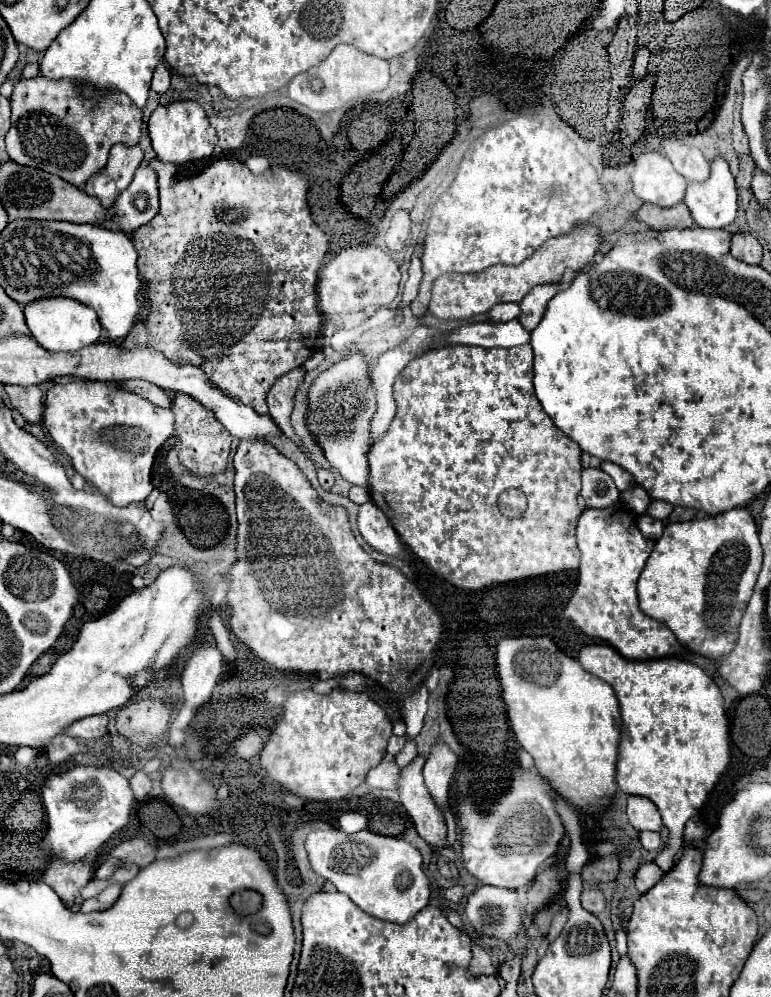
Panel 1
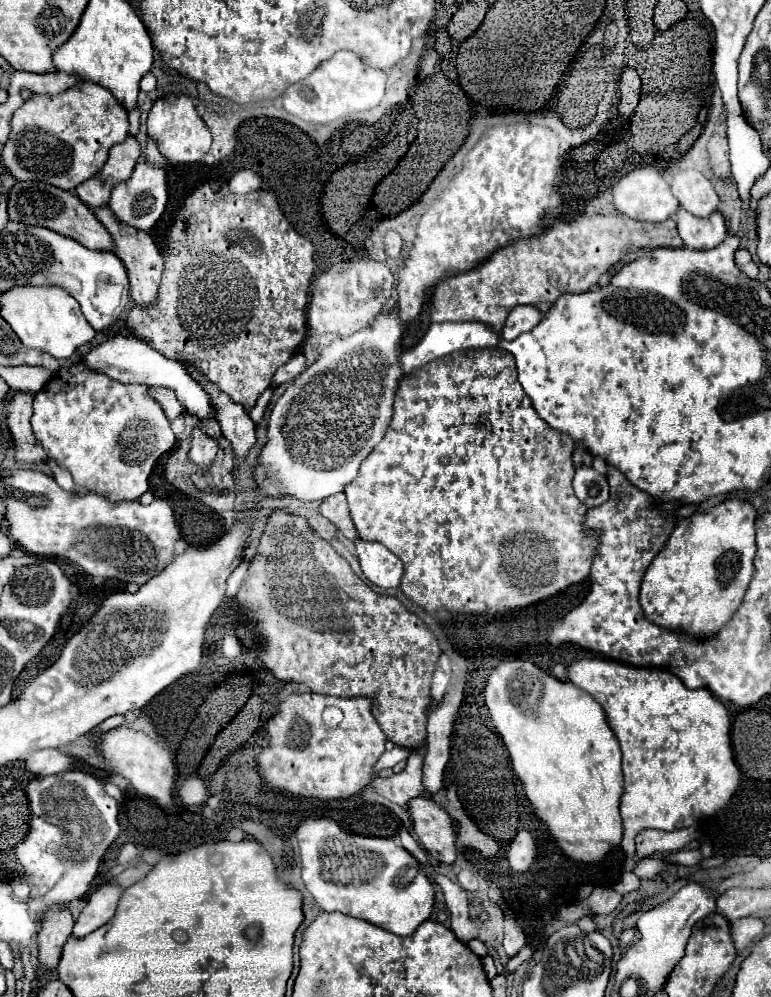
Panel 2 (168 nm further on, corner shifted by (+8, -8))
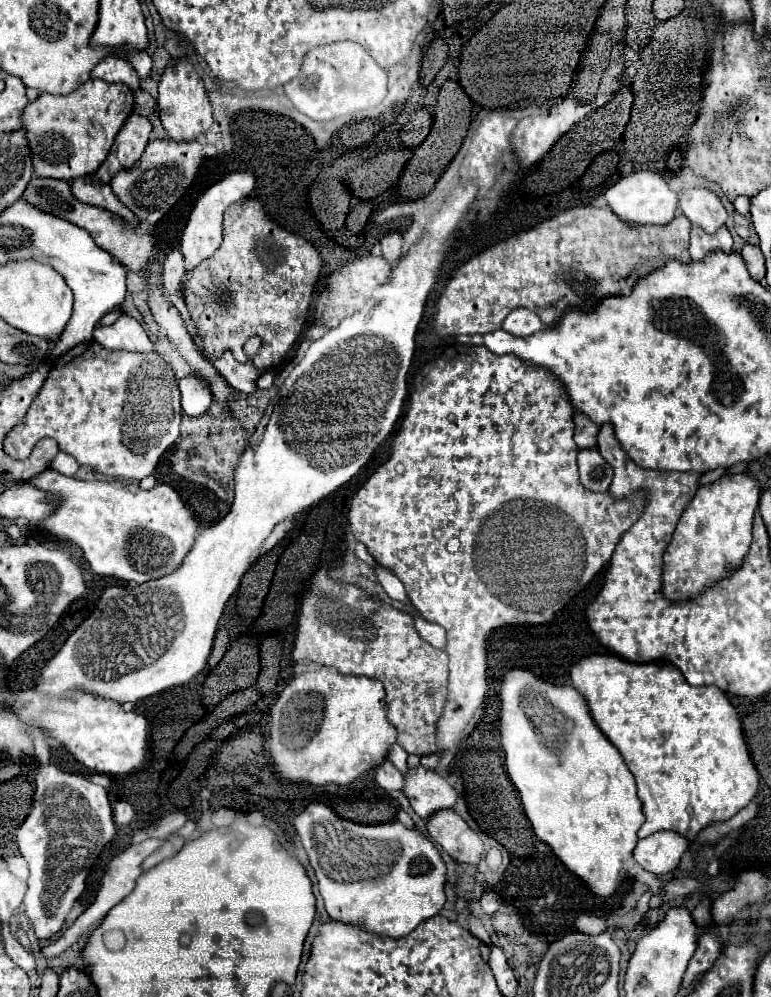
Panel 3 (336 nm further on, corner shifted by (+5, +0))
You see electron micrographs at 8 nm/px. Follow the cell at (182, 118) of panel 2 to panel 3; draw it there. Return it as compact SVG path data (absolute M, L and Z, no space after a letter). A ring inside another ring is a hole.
M177 60L172 65L165 68L161 82L159 82L159 118L163 122L163 128L167 132L169 138L179 140L179 142L187 142L187 140L195 140L199 134L207 132L209 126L213 124L213 116L211 116L211 104L203 86L203 80L199 78L199 74L195 72L193 65L187 60Z

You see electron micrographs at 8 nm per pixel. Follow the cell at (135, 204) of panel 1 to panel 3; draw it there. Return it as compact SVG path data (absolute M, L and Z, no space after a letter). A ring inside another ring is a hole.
M157 138L157 140L147 144L141 160L133 168L121 170L119 174L113 176L111 188L113 188L113 194L139 218L139 222L157 224L177 204L177 200L187 192L187 188L197 180L197 174L199 174L203 162L205 162L205 156L203 156L203 146L199 140L175 142L171 138Z

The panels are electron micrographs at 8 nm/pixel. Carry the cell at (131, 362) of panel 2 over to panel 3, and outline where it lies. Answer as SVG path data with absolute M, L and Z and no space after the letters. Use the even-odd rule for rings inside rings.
M123 314L109 326L97 326L93 336L107 350L127 350L127 352L153 350L153 342L149 340L143 326L127 314Z

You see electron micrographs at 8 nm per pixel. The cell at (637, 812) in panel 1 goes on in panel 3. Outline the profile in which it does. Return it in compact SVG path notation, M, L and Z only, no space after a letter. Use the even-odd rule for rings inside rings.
M657 832L655 836L639 840L633 856L635 862L651 874L671 874L677 870L687 846L687 840L675 836L675 832Z

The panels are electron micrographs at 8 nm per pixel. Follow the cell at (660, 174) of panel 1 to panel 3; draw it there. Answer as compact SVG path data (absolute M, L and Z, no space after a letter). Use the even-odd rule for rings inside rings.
M635 172L631 176L619 180L617 184L613 184L605 192L605 200L607 200L609 208L617 214L619 220L623 220L631 228L637 228L637 226L645 226L645 224L669 224L675 218L679 194L669 190L667 182L659 174Z

